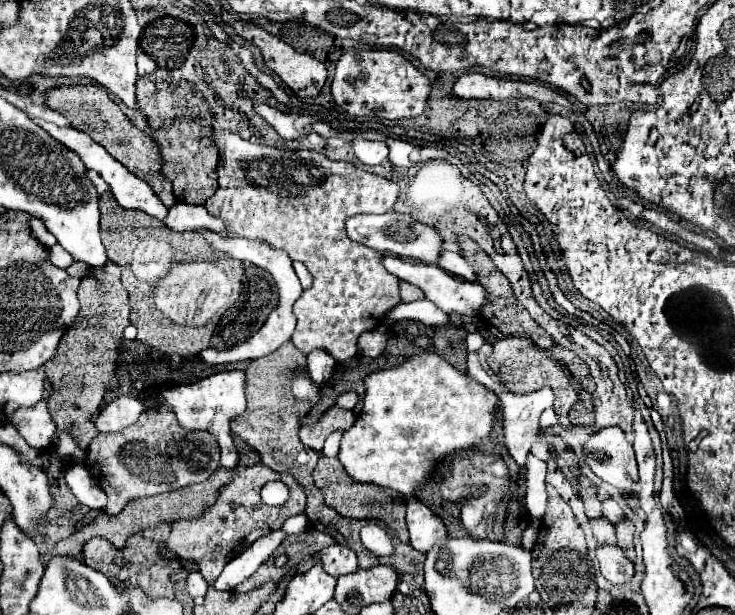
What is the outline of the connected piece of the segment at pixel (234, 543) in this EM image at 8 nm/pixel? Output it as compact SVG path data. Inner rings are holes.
M256 463L246 469L240 469L234 479L222 487L220 495L216 497L214 505L208 505L200 517L190 519L174 519L170 523L170 537L166 541L166 547L180 559L192 559L200 567L200 573L208 581L208 585L214 585L218 575L222 573L224 565L236 557L242 549L252 545L258 537L268 535L274 529L280 529L280 525L292 517L304 513L306 507L306 495L304 489L298 485L298 481L288 473L276 473L270 467ZM280 479L290 487L290 499L282 507L268 507L260 499L260 489L264 483Z

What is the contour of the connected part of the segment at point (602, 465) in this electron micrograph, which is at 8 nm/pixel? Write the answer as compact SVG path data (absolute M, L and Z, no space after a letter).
M616 425L600 429L584 443L584 461L594 475L620 491L634 491L638 487L634 449Z

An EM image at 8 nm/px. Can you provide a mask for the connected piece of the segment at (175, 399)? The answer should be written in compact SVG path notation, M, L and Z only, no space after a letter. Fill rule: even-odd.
M222 371L216 375L210 375L206 379L200 379L192 385L178 385L172 389L166 389L160 399L164 403L172 405L178 421L186 429L206 429L212 435L216 435L220 449L222 449L222 459L220 465L224 469L236 469L238 467L238 451L232 443L230 435L230 419L244 413L246 409L246 377L242 371Z

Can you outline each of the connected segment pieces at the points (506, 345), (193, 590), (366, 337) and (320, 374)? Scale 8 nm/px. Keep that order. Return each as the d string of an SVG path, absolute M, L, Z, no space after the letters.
M504 337L494 343L494 351L488 357L488 367L494 371L494 375L500 379L500 383L512 391L512 393L530 393L544 385L556 391L554 399L554 411L560 419L568 417L570 407L578 401L578 393L572 387L570 373L554 359L546 355L546 351L538 349L528 337Z
M198 571L190 573L188 579L186 579L186 591L192 595L192 597L204 597L206 595L206 581L202 579L202 575Z
M383 324L378 325L372 331L364 333L360 339L358 339L358 351L366 357L378 357L382 355L386 349L388 341L388 332Z
M316 349L312 355L308 355L308 371L316 383L328 381L334 371L334 365L336 365L334 359L326 351Z

